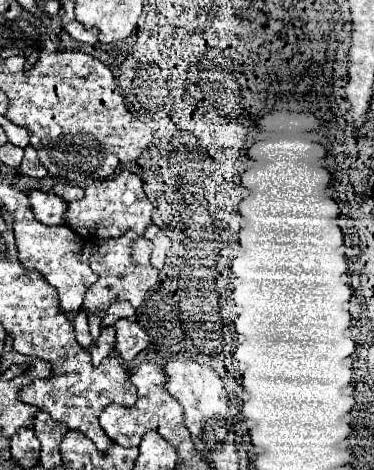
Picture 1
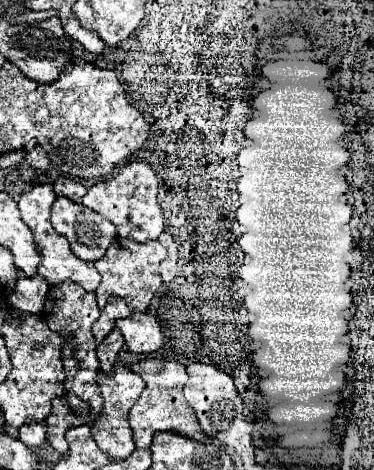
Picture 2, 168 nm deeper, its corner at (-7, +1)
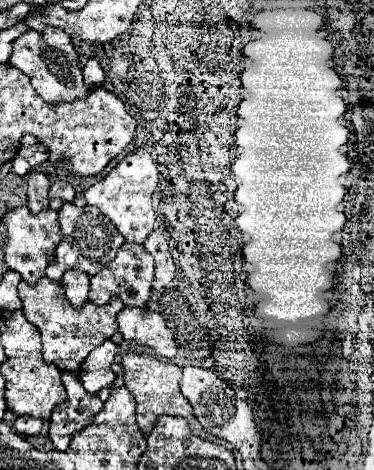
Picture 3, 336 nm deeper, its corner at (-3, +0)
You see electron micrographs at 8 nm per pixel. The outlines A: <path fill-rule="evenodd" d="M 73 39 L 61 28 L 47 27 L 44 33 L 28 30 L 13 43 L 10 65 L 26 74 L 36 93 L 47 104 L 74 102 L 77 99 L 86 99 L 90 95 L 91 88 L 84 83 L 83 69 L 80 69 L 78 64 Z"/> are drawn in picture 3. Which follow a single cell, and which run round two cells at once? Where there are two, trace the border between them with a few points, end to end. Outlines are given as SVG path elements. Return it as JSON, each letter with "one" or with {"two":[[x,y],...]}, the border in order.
{"A":"one"}

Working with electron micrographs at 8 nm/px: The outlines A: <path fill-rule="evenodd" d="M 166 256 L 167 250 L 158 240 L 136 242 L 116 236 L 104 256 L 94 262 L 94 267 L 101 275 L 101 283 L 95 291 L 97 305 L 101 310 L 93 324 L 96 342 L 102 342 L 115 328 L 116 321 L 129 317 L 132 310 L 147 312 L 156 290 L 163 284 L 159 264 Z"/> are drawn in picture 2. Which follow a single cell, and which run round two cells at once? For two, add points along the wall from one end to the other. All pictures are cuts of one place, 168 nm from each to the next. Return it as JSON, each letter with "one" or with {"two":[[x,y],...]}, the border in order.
{"A":{"two":[[102,309],[105,302],[114,295],[120,297],[131,310]]}}

